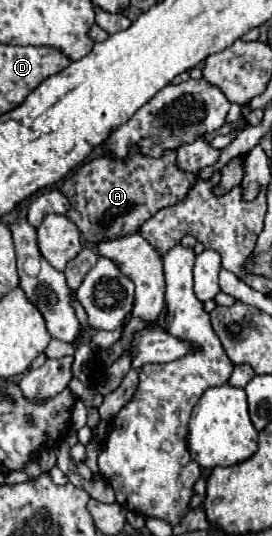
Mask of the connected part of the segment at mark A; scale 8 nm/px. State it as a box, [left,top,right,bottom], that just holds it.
[60,146,196,244]

